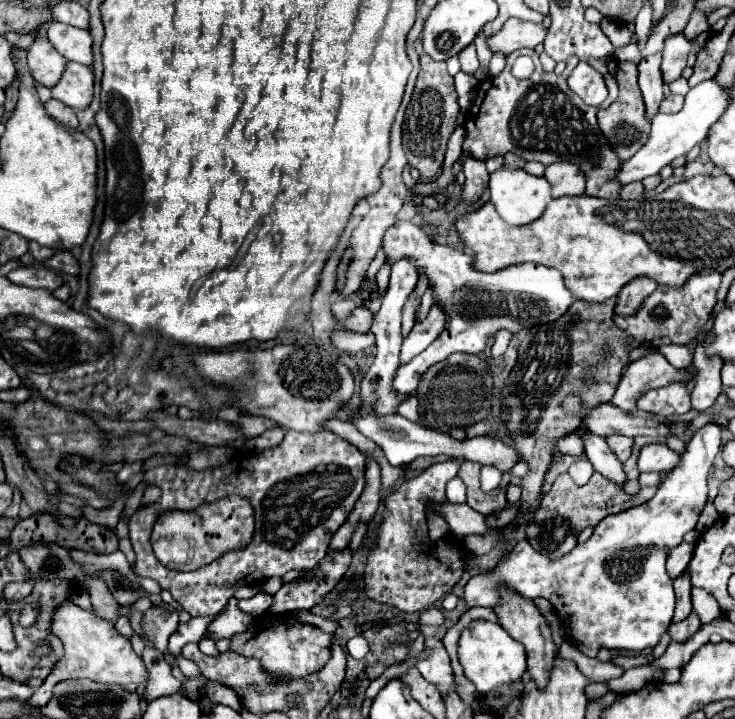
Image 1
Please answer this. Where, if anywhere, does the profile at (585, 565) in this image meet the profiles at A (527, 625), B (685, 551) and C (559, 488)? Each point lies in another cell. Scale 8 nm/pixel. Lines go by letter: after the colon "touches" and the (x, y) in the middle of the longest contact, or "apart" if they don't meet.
A: touches (514, 593)
B: touches (666, 561)
C: touches (628, 508)

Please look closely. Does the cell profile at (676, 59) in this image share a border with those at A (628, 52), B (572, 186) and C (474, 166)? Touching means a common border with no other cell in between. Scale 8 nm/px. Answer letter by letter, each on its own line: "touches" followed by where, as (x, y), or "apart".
A: apart
B: apart
C: apart

